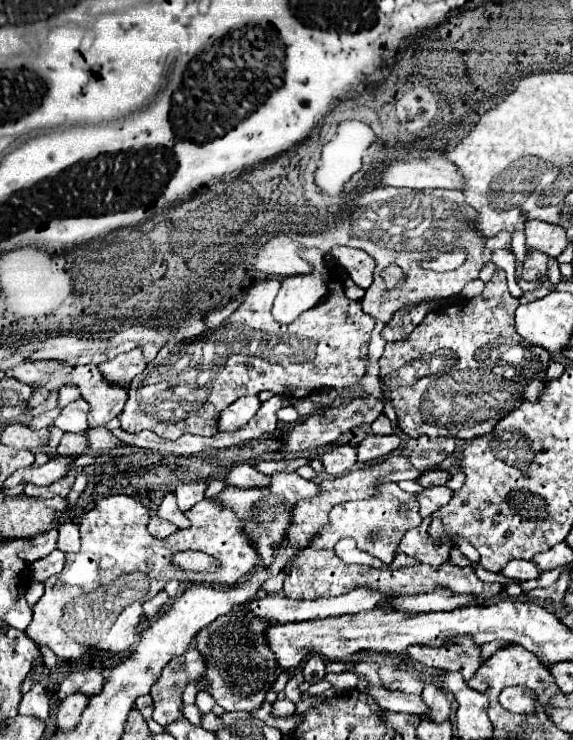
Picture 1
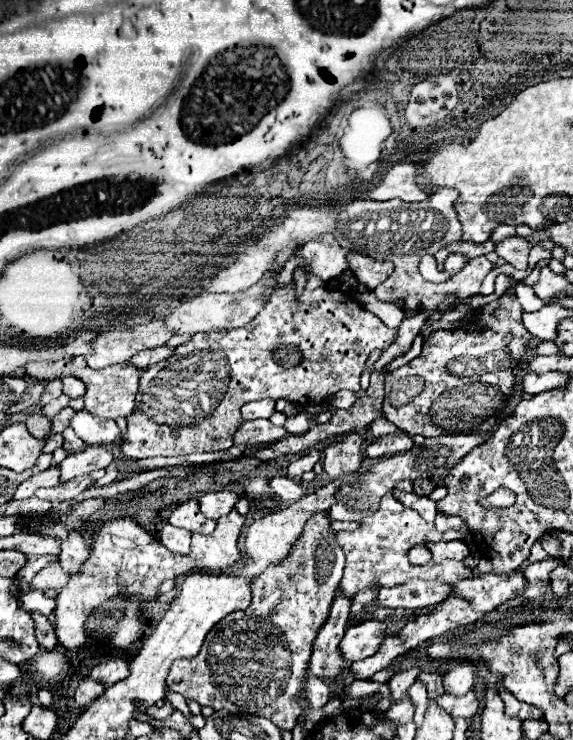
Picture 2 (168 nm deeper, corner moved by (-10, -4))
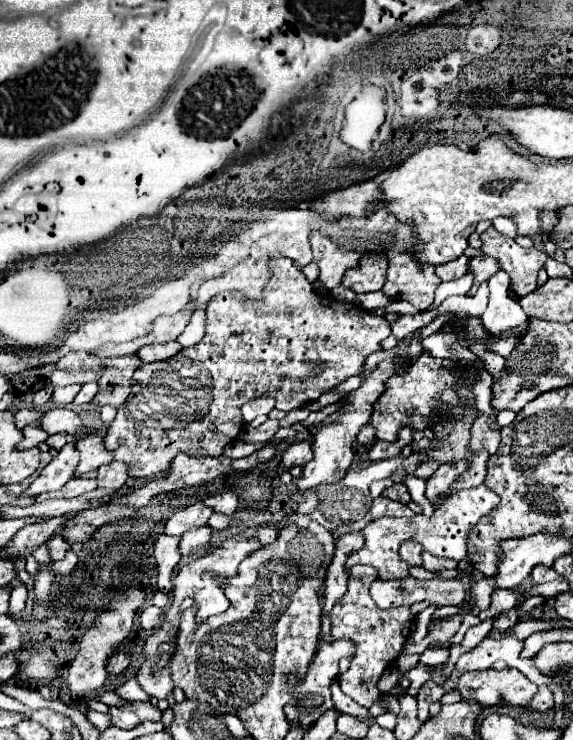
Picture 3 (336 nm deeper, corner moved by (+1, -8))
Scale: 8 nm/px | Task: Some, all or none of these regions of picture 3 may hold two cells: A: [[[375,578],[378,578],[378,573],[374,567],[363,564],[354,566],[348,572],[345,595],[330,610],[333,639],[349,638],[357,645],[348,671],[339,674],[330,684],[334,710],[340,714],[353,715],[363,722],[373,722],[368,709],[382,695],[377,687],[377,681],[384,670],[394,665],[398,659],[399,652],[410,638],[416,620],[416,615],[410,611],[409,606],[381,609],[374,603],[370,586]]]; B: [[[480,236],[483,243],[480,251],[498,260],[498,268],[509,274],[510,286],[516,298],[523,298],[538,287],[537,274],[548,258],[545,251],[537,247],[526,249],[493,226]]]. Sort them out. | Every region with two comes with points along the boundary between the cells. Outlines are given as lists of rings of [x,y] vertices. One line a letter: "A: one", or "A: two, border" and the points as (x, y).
A: two, border (337, 679), (340, 689), (367, 710)
B: one

